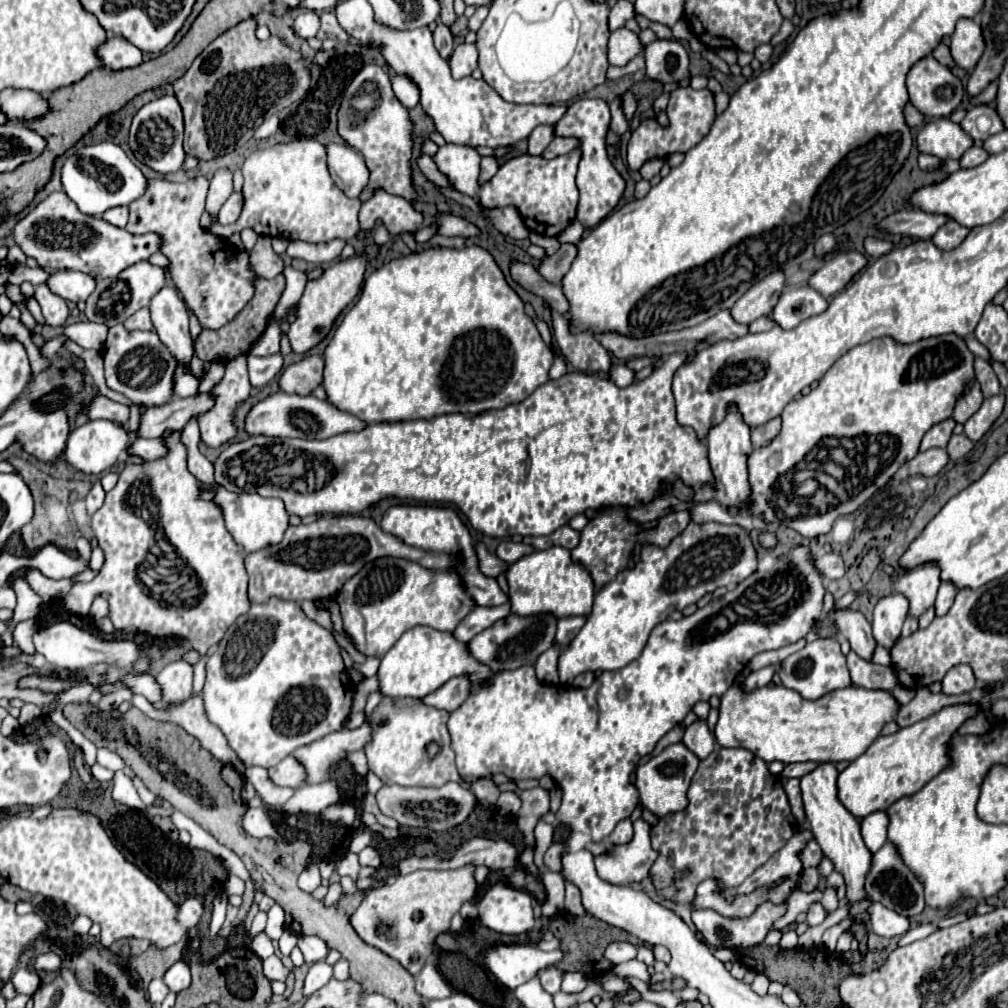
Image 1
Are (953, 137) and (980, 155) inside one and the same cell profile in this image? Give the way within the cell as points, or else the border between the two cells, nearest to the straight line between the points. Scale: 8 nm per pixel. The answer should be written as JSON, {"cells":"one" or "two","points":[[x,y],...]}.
{"cells":"two","points":[[960,161],[961,155],[964,155],[965,151],[970,150],[970,148],[973,148],[975,145]]}

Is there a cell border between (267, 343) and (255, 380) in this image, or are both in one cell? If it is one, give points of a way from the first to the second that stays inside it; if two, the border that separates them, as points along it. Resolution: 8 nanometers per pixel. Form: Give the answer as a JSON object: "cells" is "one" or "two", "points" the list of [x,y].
{"cells":"two","points":[[247,355],[266,357],[273,356],[274,354],[280,352]]}

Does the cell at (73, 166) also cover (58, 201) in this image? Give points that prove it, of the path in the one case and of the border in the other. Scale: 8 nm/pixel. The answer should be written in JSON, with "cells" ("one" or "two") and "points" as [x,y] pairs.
{"cells":"two","points":[[63,191],[76,204],[80,212],[90,216],[101,217]]}

